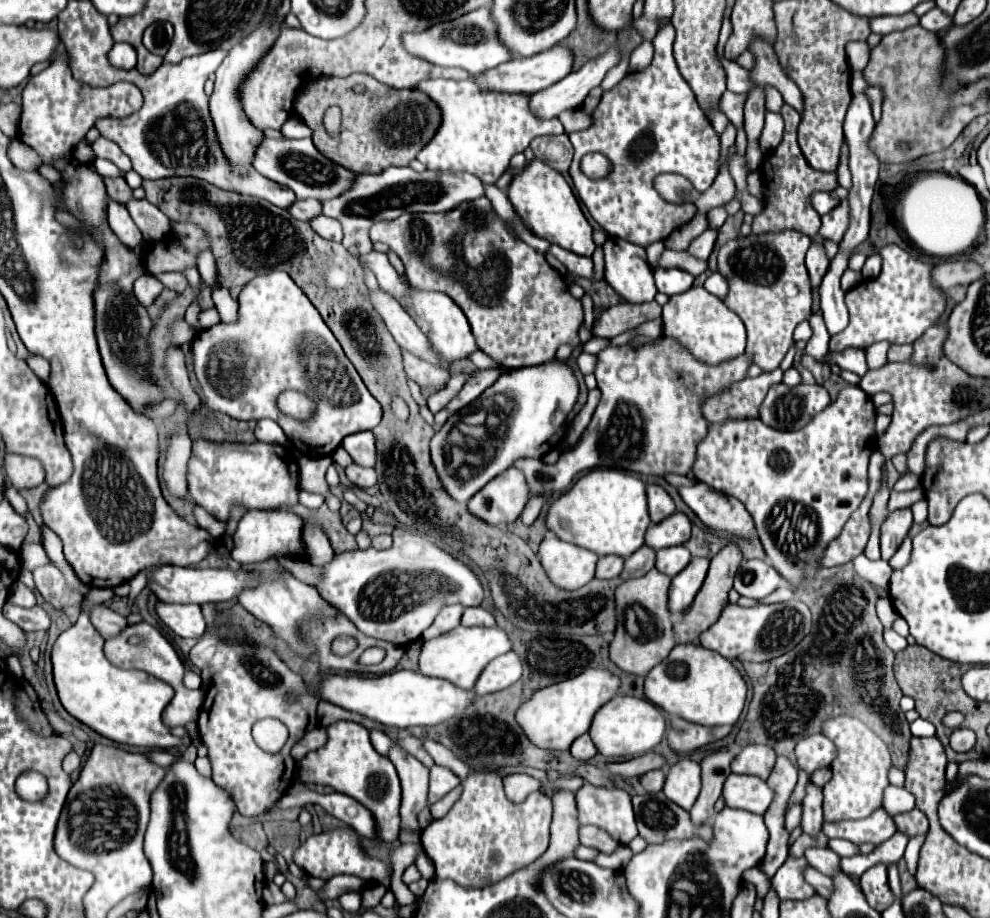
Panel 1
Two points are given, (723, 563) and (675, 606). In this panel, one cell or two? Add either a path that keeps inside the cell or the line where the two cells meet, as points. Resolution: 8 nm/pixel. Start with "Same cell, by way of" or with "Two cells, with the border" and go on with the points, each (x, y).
Two cells, with the border (690, 607), (706, 579), (711, 559)

